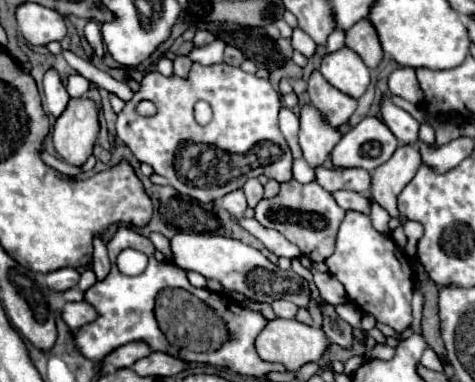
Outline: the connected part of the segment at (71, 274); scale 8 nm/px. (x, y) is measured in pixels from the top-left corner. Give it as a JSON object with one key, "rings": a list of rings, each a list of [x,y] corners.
{"rings":[[[63,267],[45,275],[47,287],[53,291],[67,291],[79,283],[79,271],[71,267]]]}

